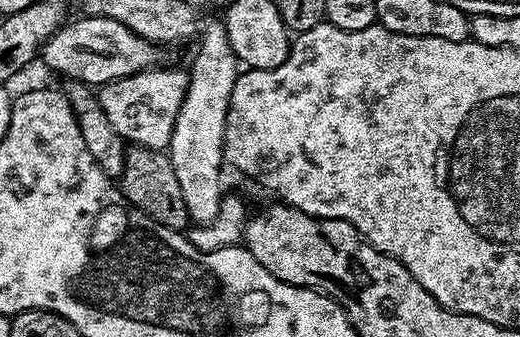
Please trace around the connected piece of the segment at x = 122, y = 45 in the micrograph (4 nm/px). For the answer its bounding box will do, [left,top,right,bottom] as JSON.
[39,16,163,88]

